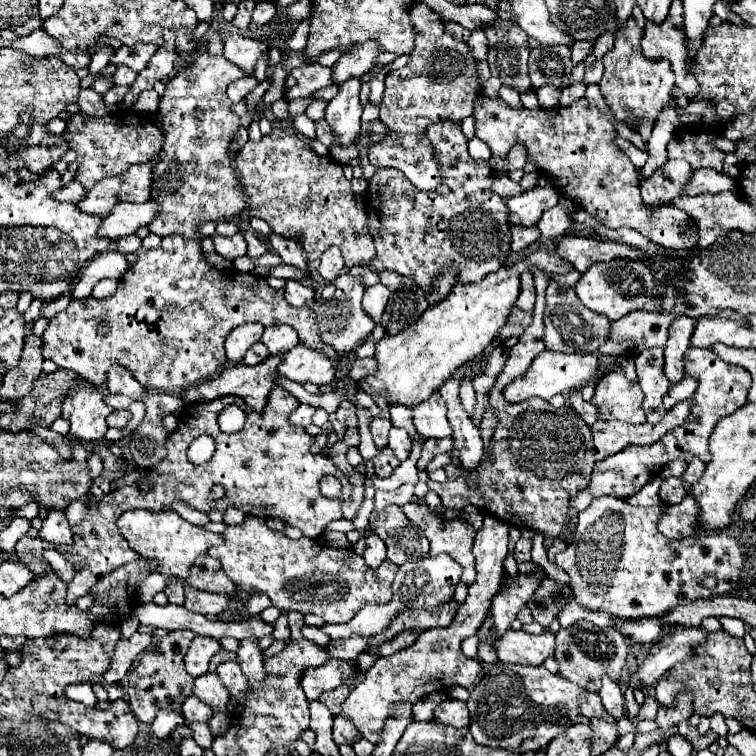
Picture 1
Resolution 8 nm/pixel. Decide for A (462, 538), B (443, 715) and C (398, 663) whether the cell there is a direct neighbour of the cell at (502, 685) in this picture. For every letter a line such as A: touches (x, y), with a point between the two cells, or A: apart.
A: apart
B: touches (468, 714)
C: touches (478, 677)

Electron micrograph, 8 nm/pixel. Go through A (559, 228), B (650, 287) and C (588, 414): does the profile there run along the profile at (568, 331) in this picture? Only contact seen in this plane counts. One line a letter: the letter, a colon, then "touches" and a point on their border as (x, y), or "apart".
A: apart
B: touches (590, 308)
C: apart

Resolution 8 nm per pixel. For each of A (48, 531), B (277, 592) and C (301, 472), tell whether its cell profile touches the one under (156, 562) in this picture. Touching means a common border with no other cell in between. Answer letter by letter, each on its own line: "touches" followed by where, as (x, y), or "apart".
A: apart
B: touches (218, 544)
C: touches (124, 537)

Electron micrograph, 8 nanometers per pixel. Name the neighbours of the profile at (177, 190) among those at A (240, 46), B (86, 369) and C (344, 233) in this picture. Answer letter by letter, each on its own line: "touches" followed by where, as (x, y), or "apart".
A: touches (234, 64)
B: touches (182, 236)
C: touches (241, 185)

